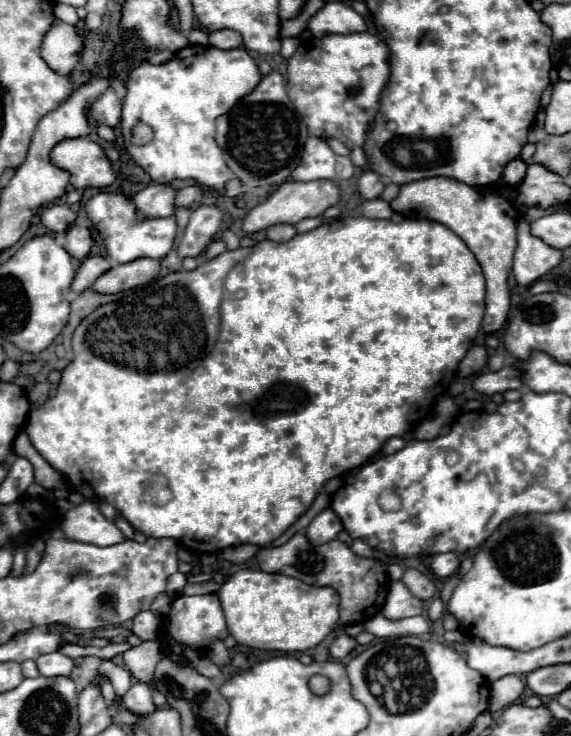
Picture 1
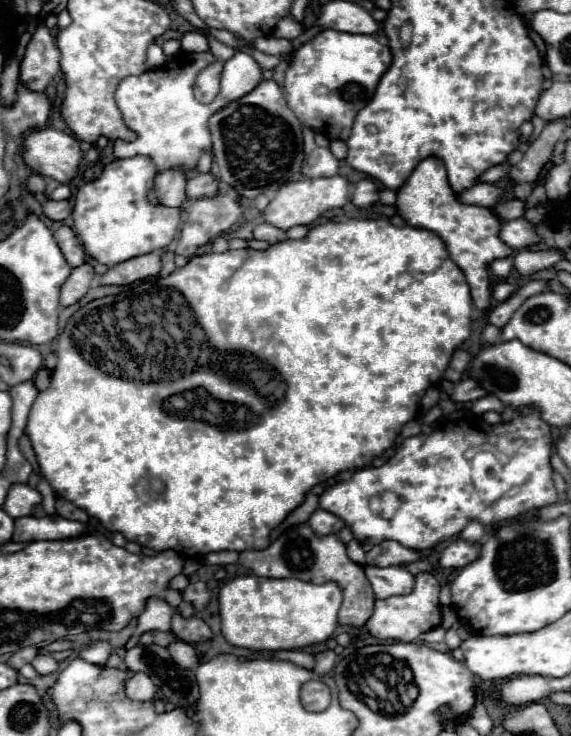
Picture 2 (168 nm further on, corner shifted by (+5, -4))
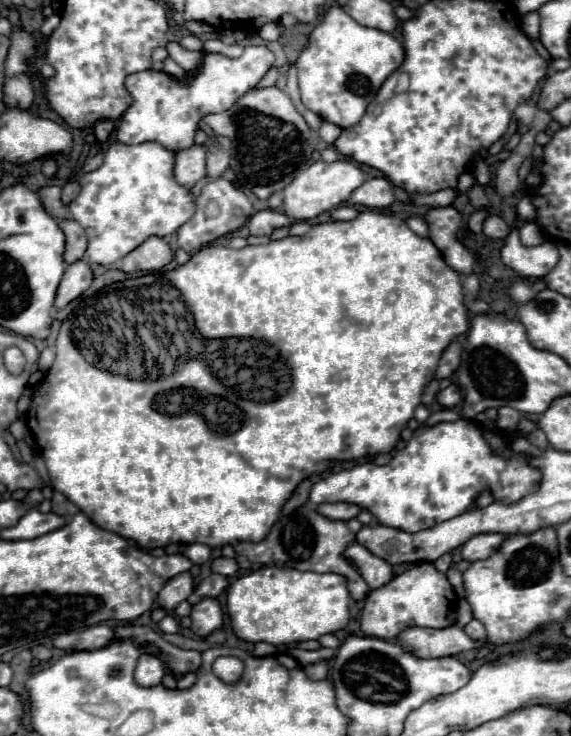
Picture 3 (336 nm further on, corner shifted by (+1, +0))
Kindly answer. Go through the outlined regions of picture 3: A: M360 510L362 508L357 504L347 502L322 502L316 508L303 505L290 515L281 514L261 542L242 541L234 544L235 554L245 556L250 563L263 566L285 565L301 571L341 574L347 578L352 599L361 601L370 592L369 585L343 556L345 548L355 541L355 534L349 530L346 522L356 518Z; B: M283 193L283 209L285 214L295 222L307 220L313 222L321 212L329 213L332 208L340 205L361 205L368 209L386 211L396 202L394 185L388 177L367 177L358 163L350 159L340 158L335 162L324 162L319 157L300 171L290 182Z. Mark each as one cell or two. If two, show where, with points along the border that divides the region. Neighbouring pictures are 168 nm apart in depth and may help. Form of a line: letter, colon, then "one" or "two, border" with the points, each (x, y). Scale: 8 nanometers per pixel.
A: two, border (314, 508), (331, 519), (343, 520), (345, 522)
B: two, border (368, 177), (350, 194), (346, 201), (347, 203)

